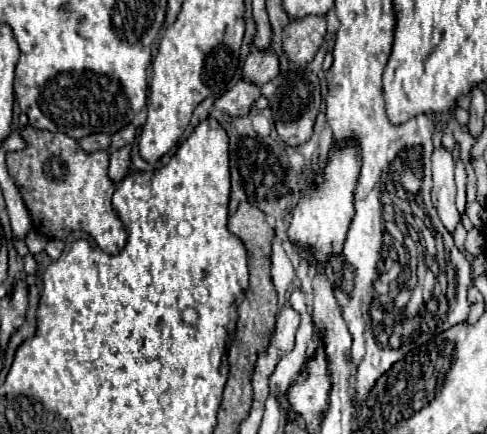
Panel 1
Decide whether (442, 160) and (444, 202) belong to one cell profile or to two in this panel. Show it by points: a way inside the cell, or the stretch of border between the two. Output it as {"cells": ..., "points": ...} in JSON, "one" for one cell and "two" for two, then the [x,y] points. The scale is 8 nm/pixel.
{"cells":"one","points":[[448,182]]}

